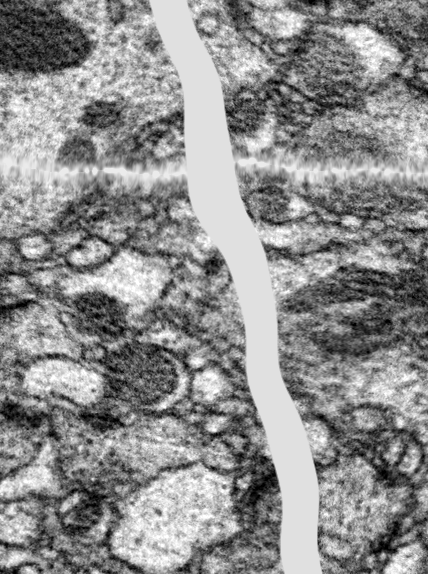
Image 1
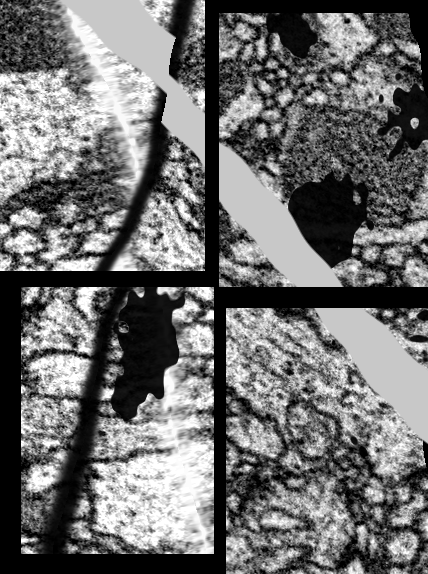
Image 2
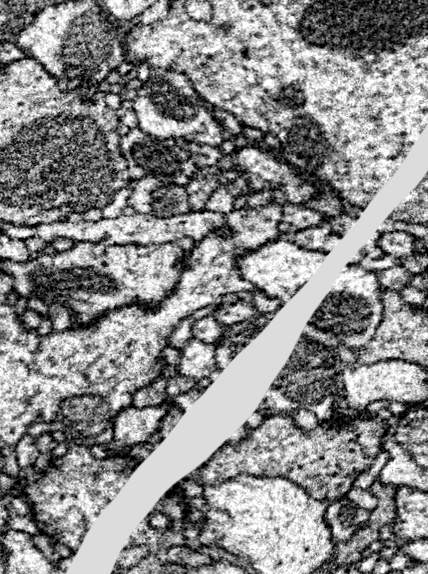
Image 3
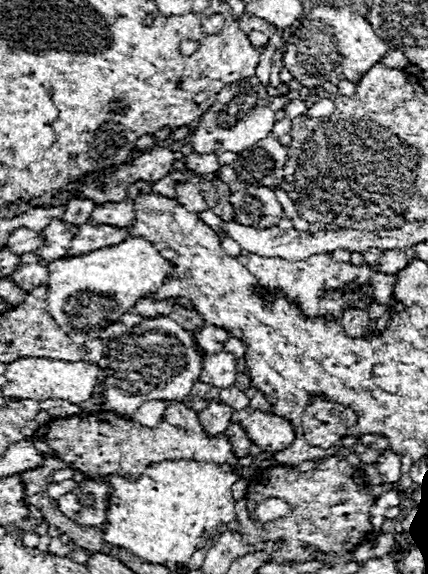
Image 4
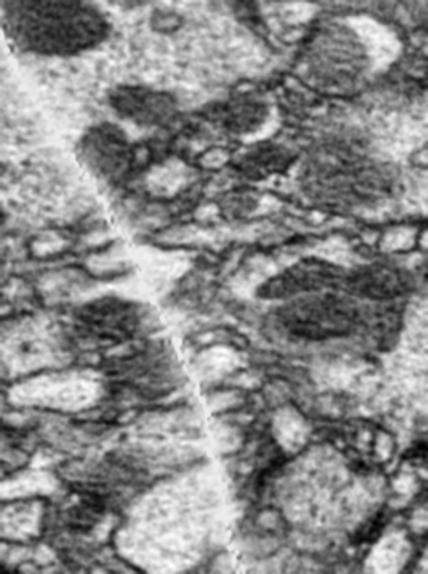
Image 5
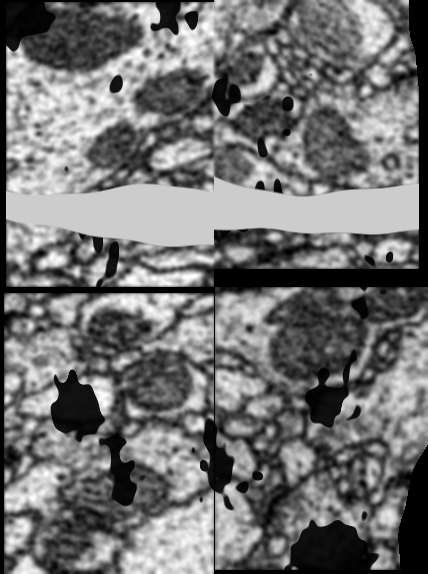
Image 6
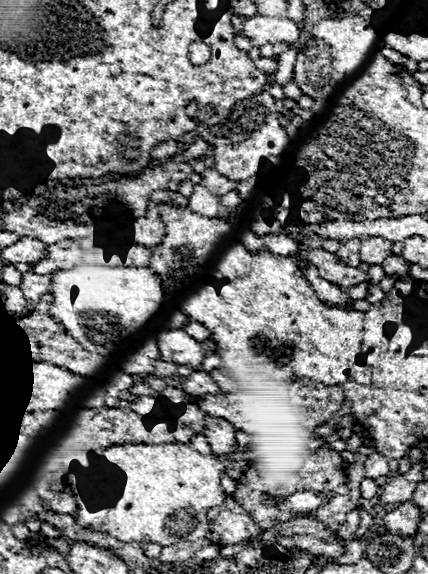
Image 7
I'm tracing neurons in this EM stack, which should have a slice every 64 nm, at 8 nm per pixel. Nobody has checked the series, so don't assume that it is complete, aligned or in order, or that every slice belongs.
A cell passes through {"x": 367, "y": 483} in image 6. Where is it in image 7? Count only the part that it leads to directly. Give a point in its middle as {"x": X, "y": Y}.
{"x": 376, "y": 466}

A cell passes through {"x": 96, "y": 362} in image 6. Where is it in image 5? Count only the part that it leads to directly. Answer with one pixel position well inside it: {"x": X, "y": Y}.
{"x": 93, "y": 358}

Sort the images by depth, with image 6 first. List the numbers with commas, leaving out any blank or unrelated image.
6, 5, 1, 3, 4, 2, 7

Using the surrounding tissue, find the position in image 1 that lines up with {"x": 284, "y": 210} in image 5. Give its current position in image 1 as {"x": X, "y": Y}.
{"x": 316, "y": 215}

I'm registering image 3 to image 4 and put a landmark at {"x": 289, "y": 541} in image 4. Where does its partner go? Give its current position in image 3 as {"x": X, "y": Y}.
{"x": 139, "y": 552}

